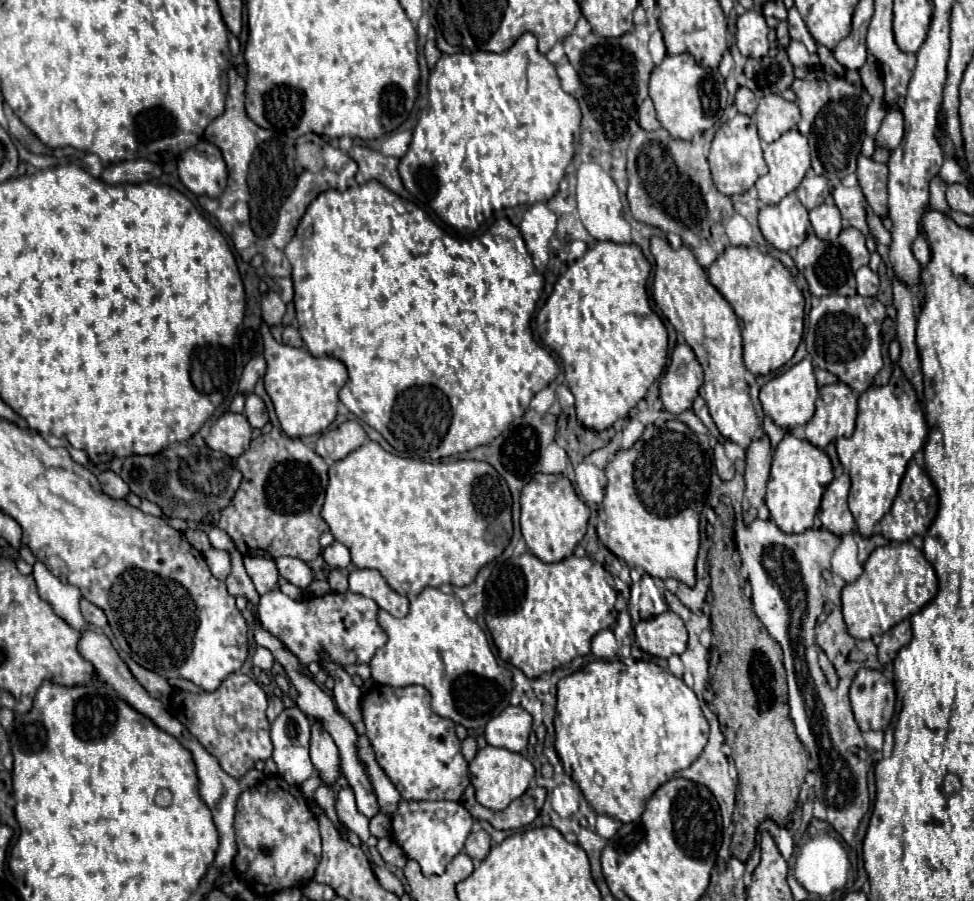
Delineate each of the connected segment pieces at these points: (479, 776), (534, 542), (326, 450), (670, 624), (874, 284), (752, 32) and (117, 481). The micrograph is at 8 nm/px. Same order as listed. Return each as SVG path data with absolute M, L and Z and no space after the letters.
M484 746L478 750L474 760L470 762L472 786L476 788L476 800L492 810L504 810L514 798L520 798L534 778L534 766L518 752L510 752L506 748Z
M536 474L532 480L522 488L520 496L522 504L522 536L534 556L542 562L560 562L568 558L576 544L586 534L586 524L590 510L588 506L576 496L572 482L562 474Z
M348 420L340 424L336 430L320 434L316 440L316 452L326 460L336 462L346 458L352 450L356 450L364 442L366 442L364 428L358 422Z
M672 610L640 620L634 626L635 643L648 654L670 658L672 654L682 654L686 650L688 632L680 616Z
M864 266L856 272L856 282L858 282L858 294L860 296L876 296L878 286L880 286L880 278L868 266Z
M748 10L736 22L736 46L748 58L768 54L768 26L760 12Z
M104 470L104 472L98 476L98 480L100 480L104 492L106 492L108 496L112 496L112 498L124 498L124 496L130 492L128 484L126 484L118 474L114 474L112 470Z

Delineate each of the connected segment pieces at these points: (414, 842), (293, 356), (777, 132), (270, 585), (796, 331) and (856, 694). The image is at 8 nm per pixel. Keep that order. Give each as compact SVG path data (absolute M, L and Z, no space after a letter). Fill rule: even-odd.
M400 800L392 814L392 838L404 850L404 854L416 860L424 876L444 874L448 862L464 848L466 836L470 834L474 818L460 802L422 802L422 800Z
M264 320L260 322L260 334L264 340L264 358L268 364L264 374L264 388L274 404L284 434L296 438L324 432L328 424L336 418L338 390L348 380L344 364L334 356L314 358L304 348L292 348L276 342Z
M764 96L754 114L758 134L764 142L776 142L782 134L794 128L800 120L800 110L794 102L786 102L782 96Z
M248 556L244 560L244 566L260 596L278 586L278 572L276 572L276 564L272 558Z
M728 246L708 268L708 280L728 300L728 304L732 306L732 310L736 312L736 316L740 320L746 368L754 376L766 376L770 372L776 372L780 366L784 366L794 356L794 352L802 340L805 316L804 296L796 288L796 282L794 282L792 274L784 268L784 264L774 260L768 254L762 254L756 246L748 246L748 248Z
M860 668L850 686L850 702L862 732L884 730L894 714L894 682L880 670Z

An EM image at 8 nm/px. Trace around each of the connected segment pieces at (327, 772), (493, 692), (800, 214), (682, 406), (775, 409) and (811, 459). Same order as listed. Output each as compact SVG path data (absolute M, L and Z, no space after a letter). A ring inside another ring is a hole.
M318 722L312 726L310 756L312 756L314 768L318 770L322 784L334 786L336 780L340 778L340 754L330 734Z
M424 588L416 596L416 600L410 602L410 612L404 618L394 618L392 614L380 610L378 624L388 634L388 642L376 650L370 662L374 682L400 686L400 688L412 684L424 686L432 694L432 710L442 718L450 718L452 722L462 724L464 728L484 728L484 724L488 724L492 716L498 716L510 704L510 692L512 692L510 670L498 666L488 646L486 634L472 618L468 618L462 602L454 594L444 594L440 588Z
M792 192L780 200L780 204L762 206L758 214L758 226L770 246L788 252L798 248L810 232L808 210Z
M686 344L674 348L670 356L670 366L660 382L660 400L664 410L672 414L680 414L692 408L692 402L698 396L702 386L702 368Z
M804 358L784 374L772 378L768 384L762 386L760 390L760 404L764 412L774 420L774 424L786 432L792 432L798 426L806 426L812 416L814 416L814 402L818 396L816 388L816 378L812 372L812 362L810 358Z
M786 434L778 444L772 460L772 472L768 480L766 506L770 510L772 520L784 534L802 534L812 528L816 512L820 508L820 500L828 484L832 482L832 464L824 450L808 444L808 440L800 440L794 434Z

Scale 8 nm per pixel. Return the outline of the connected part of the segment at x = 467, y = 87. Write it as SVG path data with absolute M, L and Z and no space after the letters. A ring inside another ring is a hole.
M532 34L520 36L512 48L508 48L506 52L500 52L500 54L483 50L476 50L476 52L459 52L452 54L452 56L444 54L444 56L436 62L434 70L430 72L428 88L430 88L430 96L432 96L432 92L434 92L436 96L430 98L428 108L420 114L418 124L416 124L416 128L414 128L414 132L412 132L410 148L408 148L408 152L400 158L398 172L400 172L400 178L402 178L404 188L406 188L418 202L430 206L430 208L442 218L442 222L450 224L456 235L465 232L474 234L487 217L486 212L494 214L499 210L508 208L508 206L546 202L548 198L552 198L552 196L558 192L558 184L560 184L560 180L564 178L566 166L572 162L572 156L574 156L574 132L578 132L578 128L580 128L580 108L578 108L576 98L570 96L570 94L566 94L566 92L562 90L560 78L558 78L558 74L556 74L556 68L546 60L544 54L538 52L538 48L536 48L536 38L534 38Z

